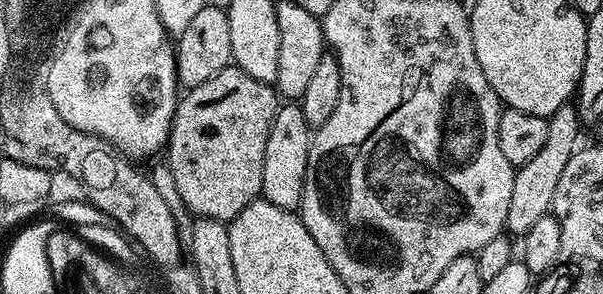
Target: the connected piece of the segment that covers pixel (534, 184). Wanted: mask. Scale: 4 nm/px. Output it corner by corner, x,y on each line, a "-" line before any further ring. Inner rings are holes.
573,104
562,105
548,119
548,140
544,147
528,159
528,163
517,166
514,171
512,183
512,200
508,203
508,219
505,232
510,235
524,235
536,219
547,216
551,212
554,196
556,195
556,183
560,183
560,175
564,167
568,167
568,159
579,148
578,132
584,129
584,122
578,115
577,108

